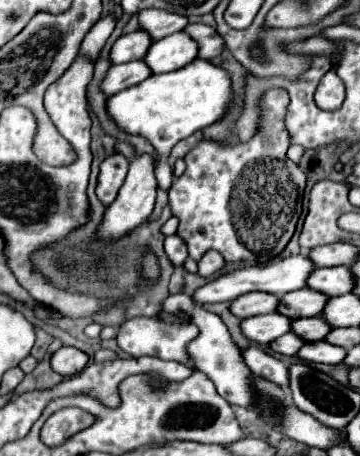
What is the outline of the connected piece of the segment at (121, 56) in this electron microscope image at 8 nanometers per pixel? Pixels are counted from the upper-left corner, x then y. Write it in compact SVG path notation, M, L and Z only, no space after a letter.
M137 30L137 32L125 34L115 40L115 44L109 52L109 60L111 60L111 64L125 64L125 62L141 60L145 56L149 44L151 44L151 38L147 36L147 32Z

